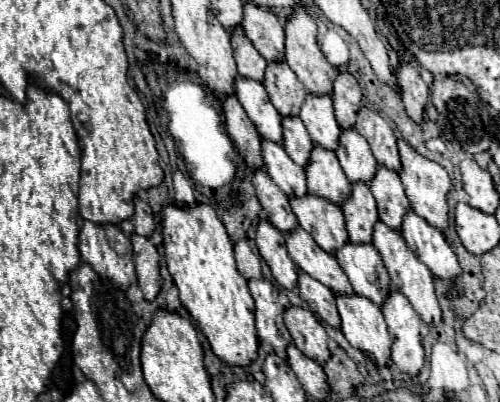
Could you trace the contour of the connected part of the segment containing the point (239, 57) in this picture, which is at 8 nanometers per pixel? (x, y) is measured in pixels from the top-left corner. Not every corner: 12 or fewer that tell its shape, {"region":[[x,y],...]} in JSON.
{"region":[[231,33],[239,75],[261,83],[267,61],[245,37]]}

